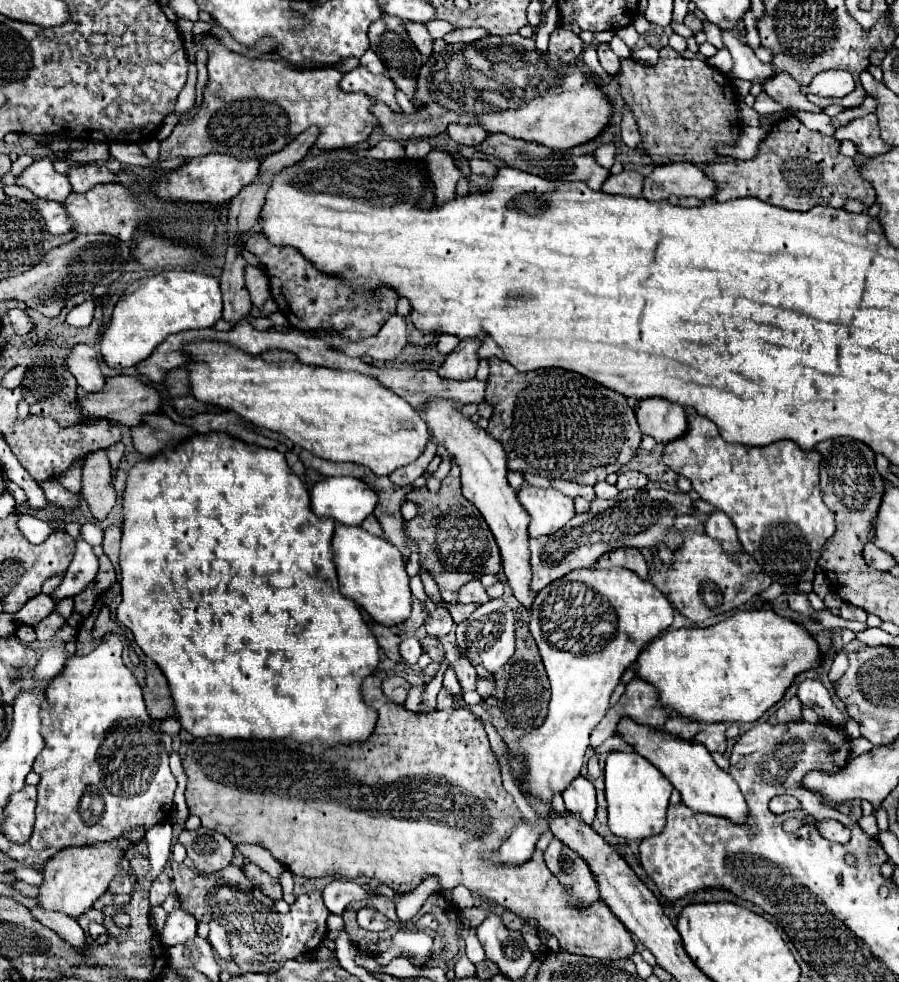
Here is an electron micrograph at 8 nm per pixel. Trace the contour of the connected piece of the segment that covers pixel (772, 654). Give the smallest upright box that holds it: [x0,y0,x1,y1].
[636,610,822,724]

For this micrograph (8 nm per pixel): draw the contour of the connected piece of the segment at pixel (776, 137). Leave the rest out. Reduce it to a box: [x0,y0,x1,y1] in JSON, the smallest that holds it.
[702,116,876,210]

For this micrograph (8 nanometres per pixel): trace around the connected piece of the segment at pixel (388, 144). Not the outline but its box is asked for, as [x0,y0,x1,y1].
[370,140,404,160]

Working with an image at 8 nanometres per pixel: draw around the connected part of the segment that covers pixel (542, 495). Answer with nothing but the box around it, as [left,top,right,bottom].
[518,486,576,538]

